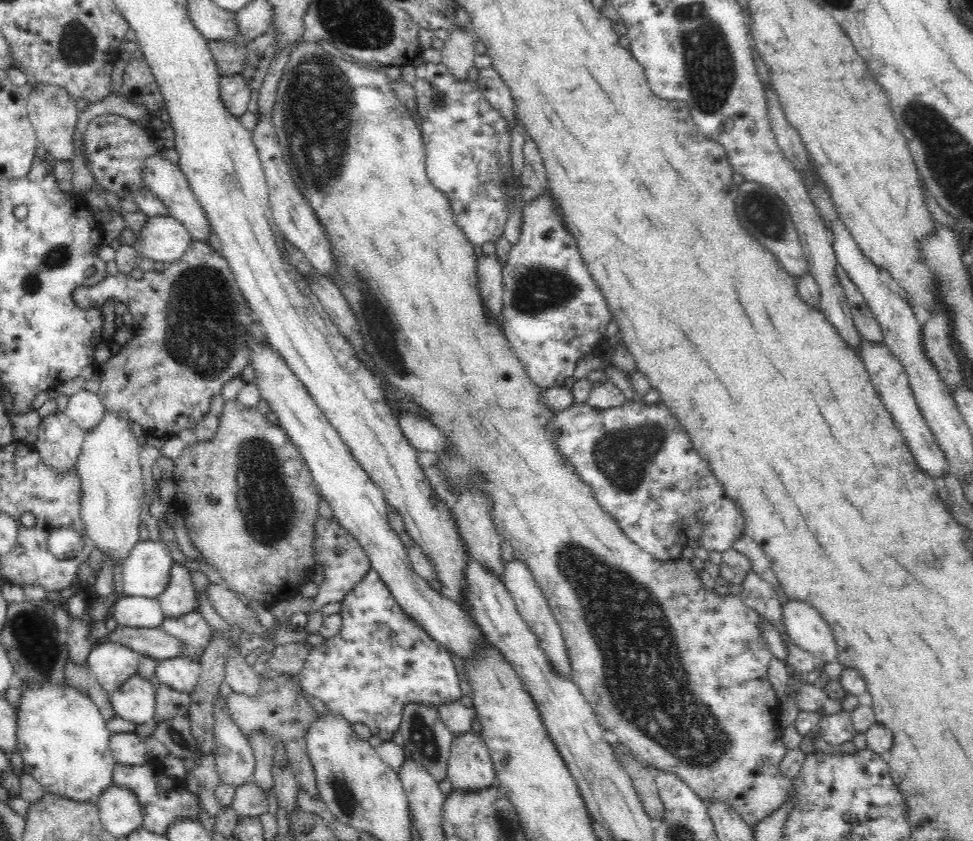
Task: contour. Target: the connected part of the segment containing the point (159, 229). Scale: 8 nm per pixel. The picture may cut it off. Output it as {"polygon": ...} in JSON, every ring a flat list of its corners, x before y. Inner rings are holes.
{"polygon":[[170,215,148,217,134,248,142,255,168,264,181,260,193,241,189,230]]}

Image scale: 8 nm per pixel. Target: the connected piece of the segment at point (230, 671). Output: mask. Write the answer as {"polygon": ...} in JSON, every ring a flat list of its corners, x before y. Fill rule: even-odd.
{"polygon":[[234,643,225,664,225,681,230,685,232,692,259,697,261,678,257,673,238,652,238,643]]}

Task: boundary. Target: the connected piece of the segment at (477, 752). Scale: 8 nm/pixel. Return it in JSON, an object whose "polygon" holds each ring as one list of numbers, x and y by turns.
{"polygon":[[472,729,453,736,447,777,456,790,480,790,496,783,488,745]]}

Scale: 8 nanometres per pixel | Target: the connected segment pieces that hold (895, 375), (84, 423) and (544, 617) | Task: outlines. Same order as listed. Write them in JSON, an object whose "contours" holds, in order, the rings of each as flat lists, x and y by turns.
{"contours":[[[862,338,862,342,860,342,860,350,857,350,857,348,855,350,858,357,860,357,860,361,864,363,864,369,866,369,870,377,876,393,882,398,885,407,892,415,900,432,905,436,916,464,926,474,934,478,949,475,946,457,940,451,938,443,934,441,934,435,930,433,930,429,918,408,909,378,900,360,892,354,892,351,883,342,870,342,865,338]],[[81,389,78,394,69,397,64,414,78,424,83,431,88,431,100,422,100,418,105,414,105,407,97,394]],[[514,556,510,562,504,562,504,572,502,572,502,574,501,581,506,585,508,592,515,600,521,617,528,623,530,630,537,636,538,644,543,652,546,653,554,670,560,674,571,676,572,661,570,660,561,628,555,619,554,613,549,607,549,602,537,585,526,563,523,562,523,560,518,560]]]}

